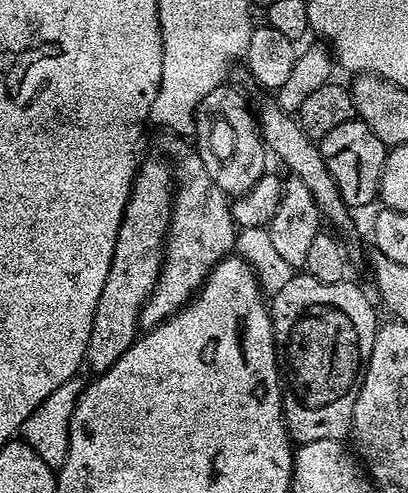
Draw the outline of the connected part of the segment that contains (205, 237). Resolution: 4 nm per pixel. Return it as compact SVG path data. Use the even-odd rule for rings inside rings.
M171 136L168 139L162 153L173 167L171 222L167 226L159 279L139 313L139 324L144 331L153 329L186 306L203 289L203 282L211 275L215 263L228 257L235 249L237 227L228 195L213 184L201 164L199 151L186 137Z

